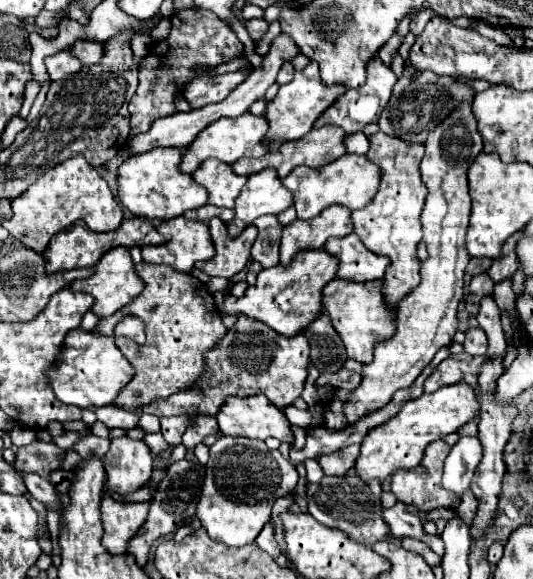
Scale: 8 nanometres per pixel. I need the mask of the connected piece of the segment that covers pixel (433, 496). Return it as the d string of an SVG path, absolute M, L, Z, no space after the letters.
M437 440L437 442L431 442L427 448L425 448L425 456L421 460L421 466L417 466L415 470L409 470L409 472L397 472L393 476L393 482L391 482L391 490L393 494L399 498L399 502L403 504L409 504L409 506L417 506L417 512L427 516L433 508L455 508L461 500L457 500L455 496L451 496L443 486L441 486L441 466L449 454L449 446L443 442L443 440Z

